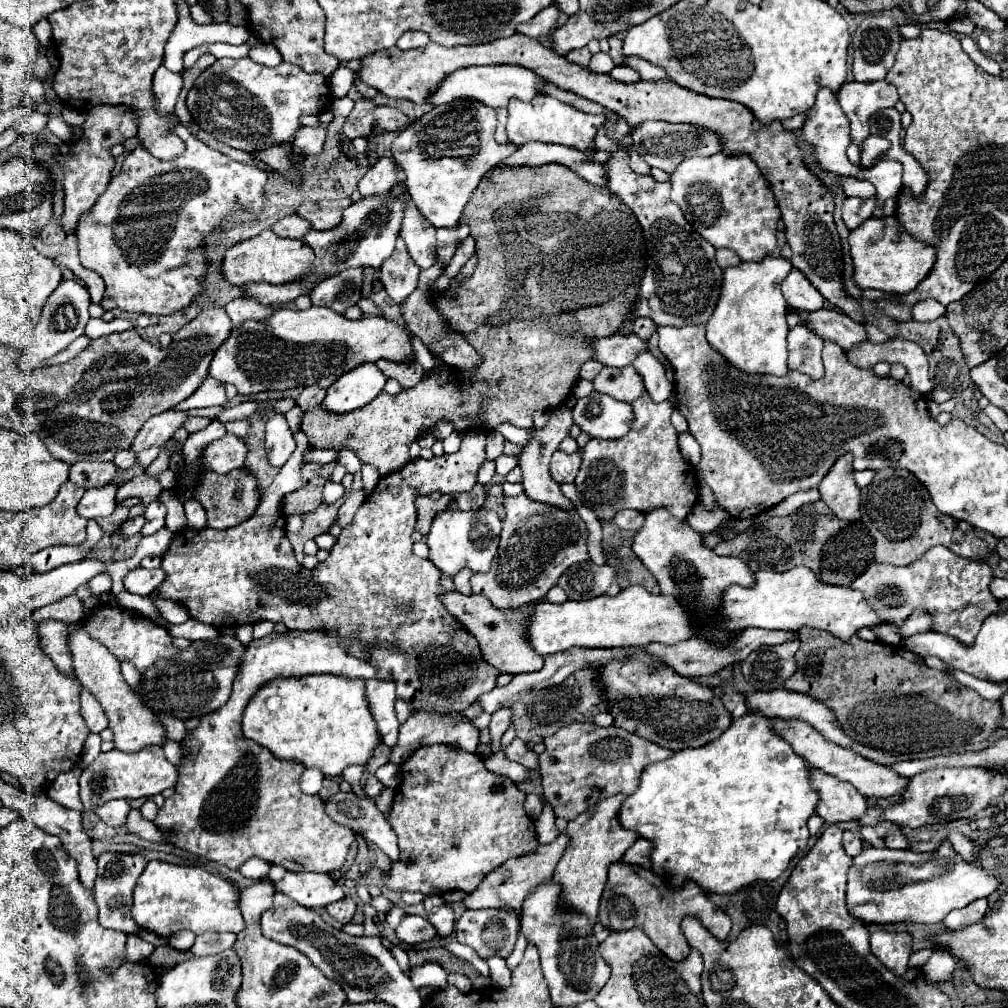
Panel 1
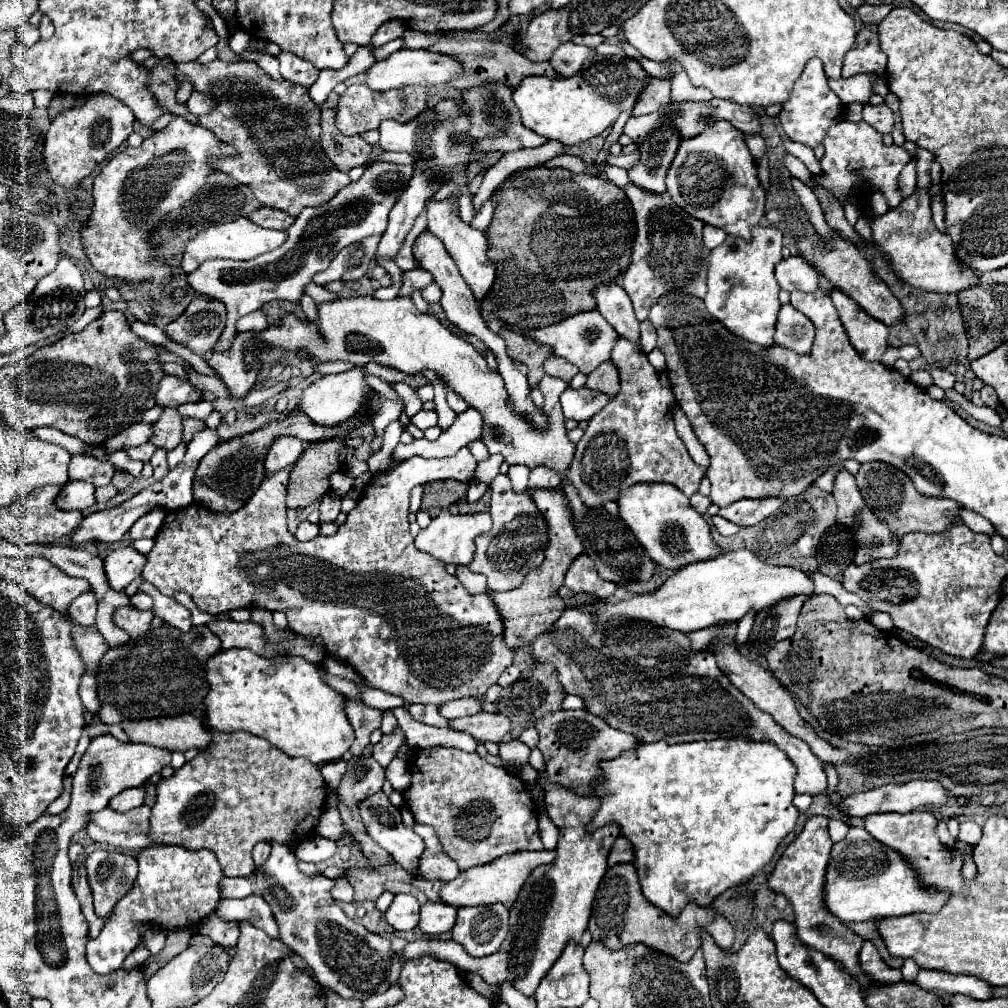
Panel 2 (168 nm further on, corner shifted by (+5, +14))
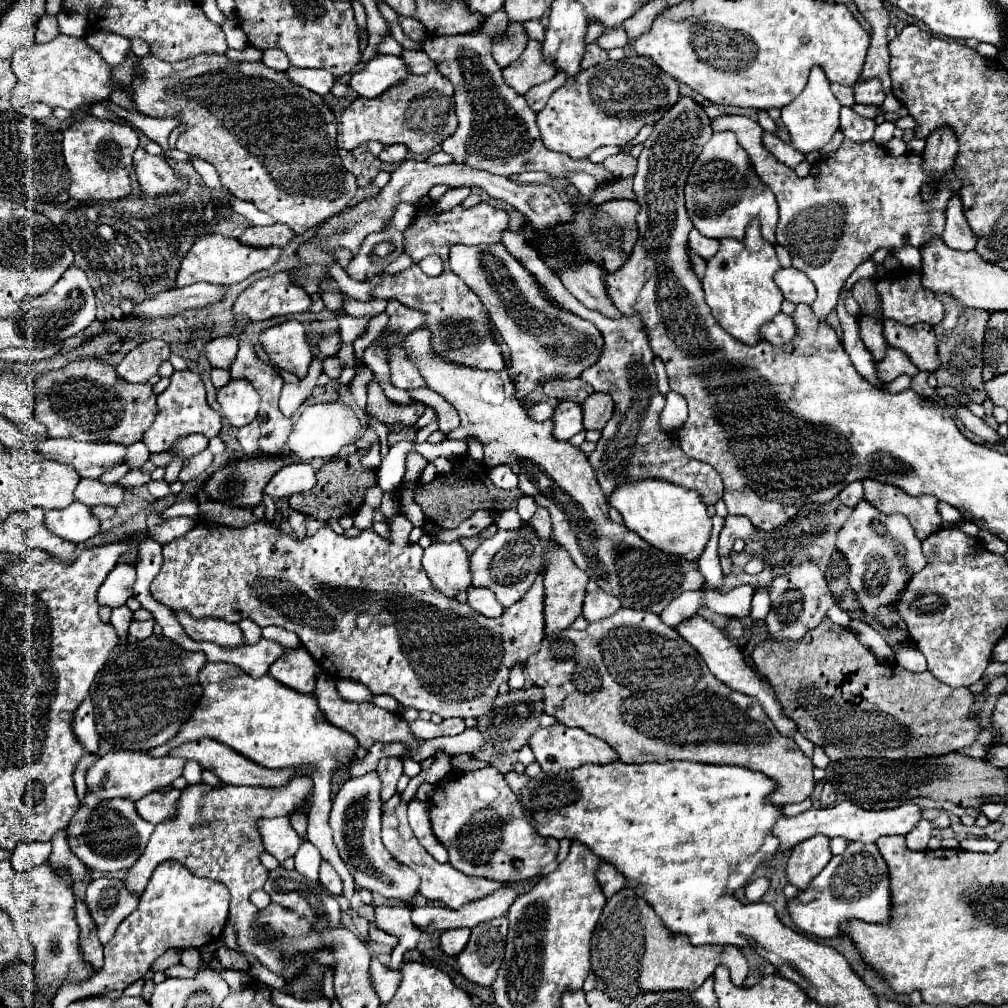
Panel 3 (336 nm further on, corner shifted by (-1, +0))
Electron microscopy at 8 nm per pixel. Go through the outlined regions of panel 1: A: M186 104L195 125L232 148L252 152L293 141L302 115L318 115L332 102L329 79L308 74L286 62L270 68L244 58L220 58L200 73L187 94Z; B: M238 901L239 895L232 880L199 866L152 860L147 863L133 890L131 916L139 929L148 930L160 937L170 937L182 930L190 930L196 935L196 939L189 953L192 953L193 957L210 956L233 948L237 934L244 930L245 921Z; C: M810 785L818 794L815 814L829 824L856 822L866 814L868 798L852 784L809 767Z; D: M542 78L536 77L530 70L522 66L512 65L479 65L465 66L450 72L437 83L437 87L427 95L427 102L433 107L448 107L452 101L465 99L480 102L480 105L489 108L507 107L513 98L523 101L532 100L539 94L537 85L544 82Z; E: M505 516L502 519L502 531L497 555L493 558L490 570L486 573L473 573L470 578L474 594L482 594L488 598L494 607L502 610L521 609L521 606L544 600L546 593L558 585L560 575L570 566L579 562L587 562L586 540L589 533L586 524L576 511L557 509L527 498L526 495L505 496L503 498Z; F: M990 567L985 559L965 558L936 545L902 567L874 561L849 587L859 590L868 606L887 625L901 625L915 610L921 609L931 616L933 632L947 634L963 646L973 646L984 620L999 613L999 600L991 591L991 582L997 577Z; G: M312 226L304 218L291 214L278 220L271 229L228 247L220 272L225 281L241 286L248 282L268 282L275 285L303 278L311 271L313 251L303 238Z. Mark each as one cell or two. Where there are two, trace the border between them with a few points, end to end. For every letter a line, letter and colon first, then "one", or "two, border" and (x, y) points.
A: one
B: two, border (236, 934), (232, 931), (211, 930), (196, 935)
C: one
D: one
E: one
F: one
G: two, border (271, 228), (281, 237), (302, 240)

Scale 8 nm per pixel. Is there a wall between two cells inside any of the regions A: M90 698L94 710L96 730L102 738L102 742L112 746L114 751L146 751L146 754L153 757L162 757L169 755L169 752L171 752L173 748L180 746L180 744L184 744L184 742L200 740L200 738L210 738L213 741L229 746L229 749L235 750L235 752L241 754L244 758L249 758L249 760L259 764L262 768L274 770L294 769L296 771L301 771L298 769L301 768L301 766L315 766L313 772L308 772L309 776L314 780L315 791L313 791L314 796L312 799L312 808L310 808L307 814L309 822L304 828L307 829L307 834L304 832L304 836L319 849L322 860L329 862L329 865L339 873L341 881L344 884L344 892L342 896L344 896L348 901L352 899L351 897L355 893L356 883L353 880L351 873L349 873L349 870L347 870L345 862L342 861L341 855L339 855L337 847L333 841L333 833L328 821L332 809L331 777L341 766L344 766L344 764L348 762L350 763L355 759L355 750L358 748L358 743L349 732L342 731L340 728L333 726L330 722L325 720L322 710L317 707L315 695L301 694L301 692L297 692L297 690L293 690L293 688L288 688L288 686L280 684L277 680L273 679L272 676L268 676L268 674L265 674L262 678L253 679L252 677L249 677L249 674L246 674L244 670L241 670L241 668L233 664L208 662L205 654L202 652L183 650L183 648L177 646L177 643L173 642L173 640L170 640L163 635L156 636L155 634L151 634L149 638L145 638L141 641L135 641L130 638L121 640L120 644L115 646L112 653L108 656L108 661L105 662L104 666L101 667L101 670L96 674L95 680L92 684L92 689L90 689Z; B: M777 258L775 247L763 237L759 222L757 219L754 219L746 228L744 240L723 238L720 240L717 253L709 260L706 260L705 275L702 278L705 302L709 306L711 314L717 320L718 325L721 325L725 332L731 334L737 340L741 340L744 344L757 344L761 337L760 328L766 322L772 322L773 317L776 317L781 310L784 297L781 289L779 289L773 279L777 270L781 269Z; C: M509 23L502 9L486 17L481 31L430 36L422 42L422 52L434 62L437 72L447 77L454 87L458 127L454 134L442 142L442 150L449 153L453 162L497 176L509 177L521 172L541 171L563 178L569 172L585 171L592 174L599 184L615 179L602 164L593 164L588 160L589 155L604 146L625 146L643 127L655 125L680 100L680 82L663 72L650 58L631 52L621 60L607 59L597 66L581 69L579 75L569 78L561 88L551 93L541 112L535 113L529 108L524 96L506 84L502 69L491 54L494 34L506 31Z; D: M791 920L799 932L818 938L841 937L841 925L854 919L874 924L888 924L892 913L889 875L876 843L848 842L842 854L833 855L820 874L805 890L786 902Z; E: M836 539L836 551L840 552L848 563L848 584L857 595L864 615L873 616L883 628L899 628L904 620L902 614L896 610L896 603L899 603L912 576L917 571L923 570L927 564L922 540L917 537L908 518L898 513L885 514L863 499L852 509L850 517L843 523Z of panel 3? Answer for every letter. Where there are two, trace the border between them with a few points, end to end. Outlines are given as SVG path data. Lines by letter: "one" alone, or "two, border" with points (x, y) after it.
A: two, border (207, 662), (199, 670), (197, 681), (201, 697), (191, 715), (168, 740), (146, 751)
B: one
C: two, border (537, 113), (536, 124), (540, 138), (548, 149), (564, 152), (575, 159), (587, 158)
D: one
E: one

